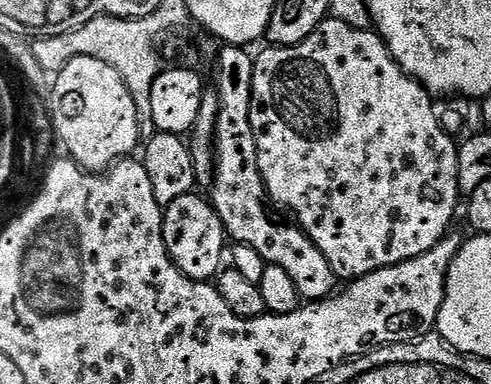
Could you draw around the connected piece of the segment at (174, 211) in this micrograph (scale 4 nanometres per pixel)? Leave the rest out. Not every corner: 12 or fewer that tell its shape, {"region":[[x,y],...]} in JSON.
{"region":[[197,194],[164,208],[170,258],[192,280],[211,281],[226,233]]}

